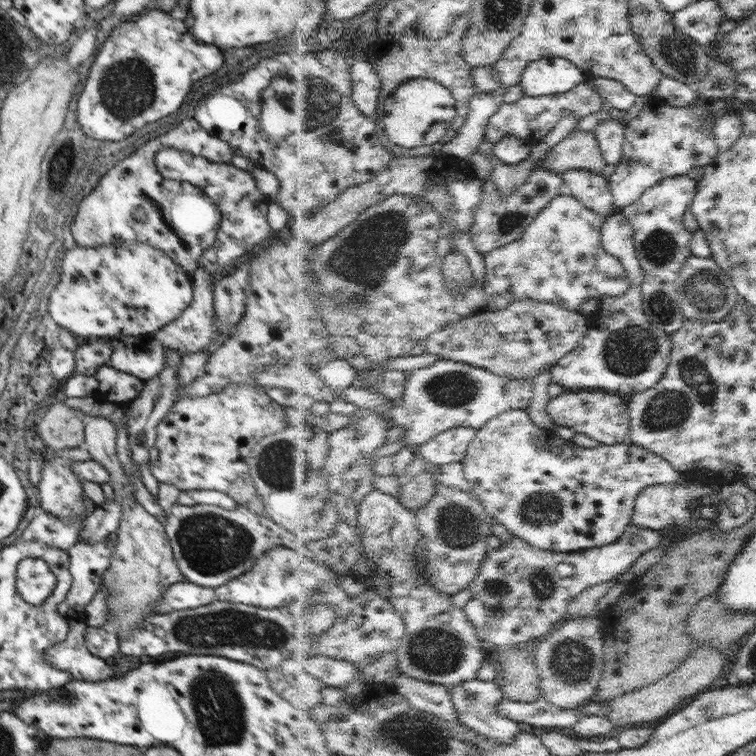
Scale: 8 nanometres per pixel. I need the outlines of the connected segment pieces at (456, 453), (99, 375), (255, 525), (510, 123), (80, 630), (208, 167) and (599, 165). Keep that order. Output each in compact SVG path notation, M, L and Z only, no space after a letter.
M464 426L456 427L422 446L422 458L429 465L448 465L463 462L468 455L472 442L478 436L479 429Z
M108 364L99 366L95 378L99 385L98 391L106 395L108 403L119 405L125 405L136 399L142 392L145 383L136 379L136 376L111 368Z
M177 502L166 511L164 526L175 561L181 574L191 583L220 586L248 572L270 548L298 548L298 536L292 536L288 530L280 528L268 518L256 516L246 506L226 510L206 504L184 506Z
M584 82L562 95L524 95L520 100L513 103L503 101L500 110L490 119L487 128L487 140L494 144L502 142L507 136L517 136L532 142L543 139L546 135L558 126L558 123L568 115L576 115L581 119L590 116L595 112L600 112L604 106L605 98L598 89L588 82Z
M71 619L67 637L45 652L50 666L70 672L75 680L102 682L121 675L115 673L105 659L94 656L85 645L85 630L88 625L83 619Z
M163 148L156 154L155 161L157 171L164 178L189 182L201 189L220 209L222 220L217 230L217 239L201 256L201 264L208 274L220 277L220 272L232 266L240 256L275 234L267 221L271 200L256 187L254 177L249 171L230 163L213 163L207 158L175 148Z
M576 129L551 150L540 167L562 173L572 169L589 169L604 173L608 166L596 131Z

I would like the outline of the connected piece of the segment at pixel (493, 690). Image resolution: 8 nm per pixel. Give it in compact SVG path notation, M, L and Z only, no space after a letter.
M474 679L453 686L451 690L454 702L457 704L457 709L461 714L461 722L465 726L469 726L476 732L497 740L500 744L512 744L518 740L518 735L522 732L518 721L512 720L508 716L502 716L498 712L498 705L506 697L503 687L493 681Z

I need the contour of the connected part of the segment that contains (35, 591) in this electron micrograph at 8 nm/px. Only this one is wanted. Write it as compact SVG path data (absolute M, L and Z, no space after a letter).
M23 558L17 566L17 591L28 603L42 604L55 589L57 578L41 558Z

